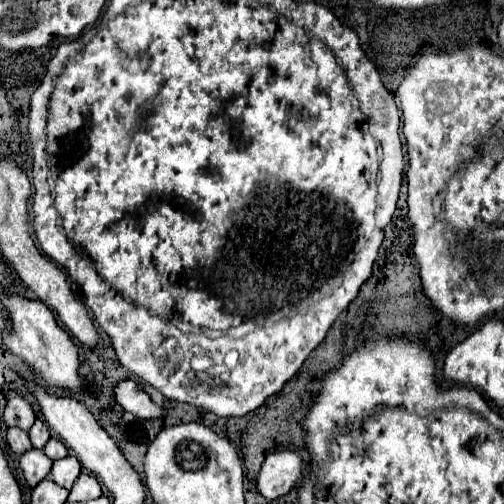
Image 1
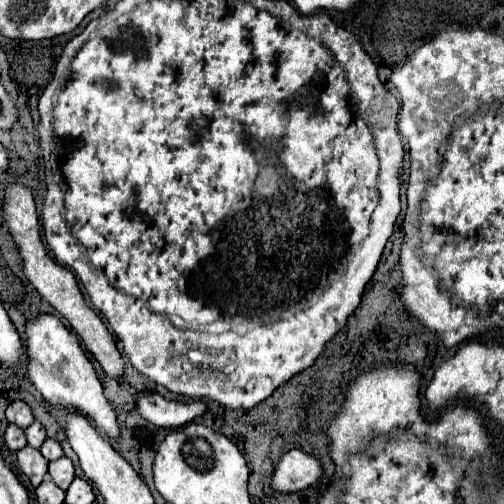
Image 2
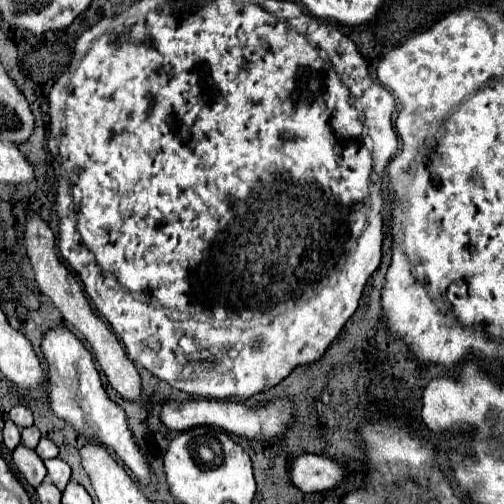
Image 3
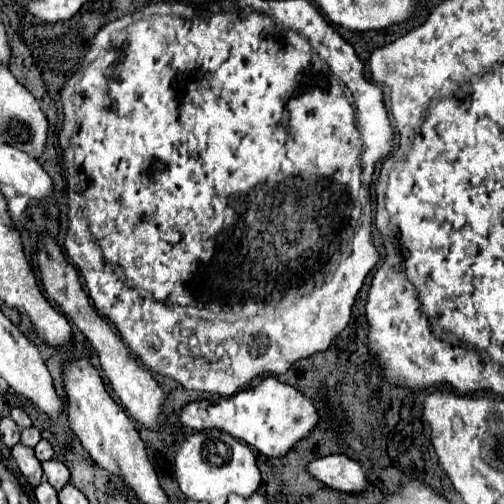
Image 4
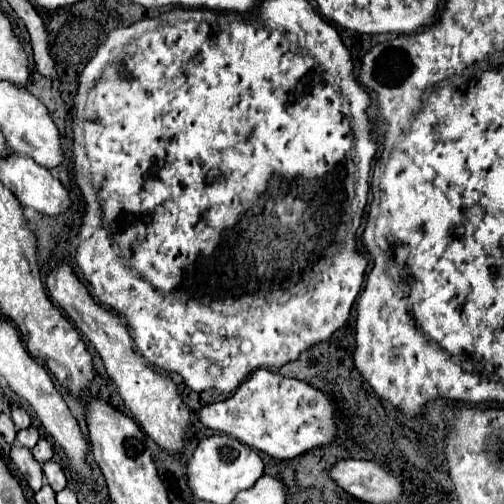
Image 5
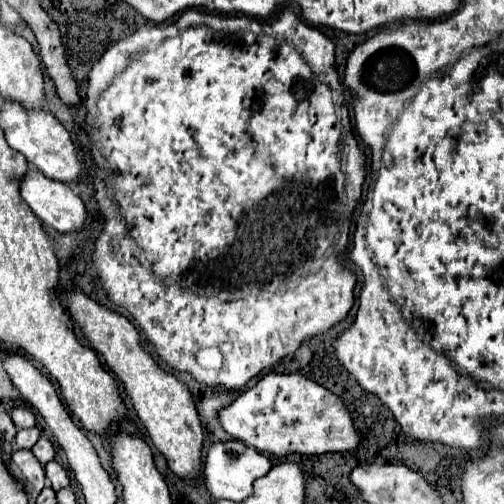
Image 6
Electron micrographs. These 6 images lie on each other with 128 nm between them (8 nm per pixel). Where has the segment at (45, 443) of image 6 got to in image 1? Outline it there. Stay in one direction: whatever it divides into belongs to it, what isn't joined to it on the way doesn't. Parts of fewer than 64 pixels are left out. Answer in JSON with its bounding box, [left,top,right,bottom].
[44,438,68,460]

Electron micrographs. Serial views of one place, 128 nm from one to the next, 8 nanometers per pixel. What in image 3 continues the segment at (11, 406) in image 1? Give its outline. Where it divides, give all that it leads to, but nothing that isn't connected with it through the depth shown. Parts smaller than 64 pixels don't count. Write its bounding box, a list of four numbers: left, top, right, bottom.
[10,406,32,428]

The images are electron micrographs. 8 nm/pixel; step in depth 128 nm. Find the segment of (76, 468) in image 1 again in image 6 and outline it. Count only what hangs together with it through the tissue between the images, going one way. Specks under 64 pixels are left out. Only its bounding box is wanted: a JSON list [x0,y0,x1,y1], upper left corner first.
[46,460,70,492]

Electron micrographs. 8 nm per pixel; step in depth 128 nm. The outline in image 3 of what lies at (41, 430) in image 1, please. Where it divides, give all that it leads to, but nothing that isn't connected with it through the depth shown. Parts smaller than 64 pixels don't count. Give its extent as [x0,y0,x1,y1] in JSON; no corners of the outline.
[22,426,40,448]

